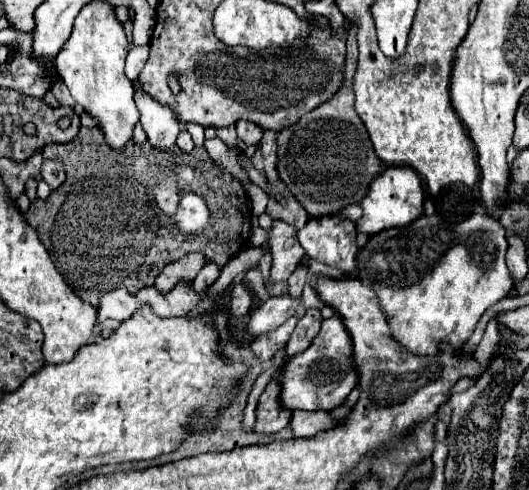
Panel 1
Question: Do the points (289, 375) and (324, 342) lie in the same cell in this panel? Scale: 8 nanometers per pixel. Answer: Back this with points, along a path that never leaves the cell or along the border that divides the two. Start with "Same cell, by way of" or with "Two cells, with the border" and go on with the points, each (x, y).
Same cell, by way of (293, 366)

